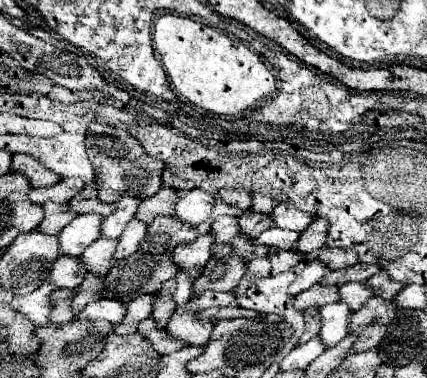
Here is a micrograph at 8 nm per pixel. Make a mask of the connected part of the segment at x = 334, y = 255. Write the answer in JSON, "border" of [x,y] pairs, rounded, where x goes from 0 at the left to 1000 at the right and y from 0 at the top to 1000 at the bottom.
{"border":[[[754,659],[745,669],[745,690],[754,690],[768,712],[792,717],[829,701],[838,690],[829,664],[801,664],[801,659]]]}

